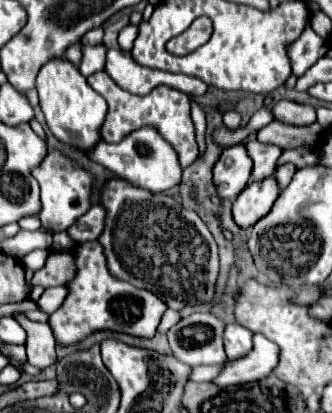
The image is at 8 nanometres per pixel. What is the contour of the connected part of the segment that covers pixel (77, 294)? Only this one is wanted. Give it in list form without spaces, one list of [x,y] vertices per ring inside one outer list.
[[[98,241],[80,243],[72,255],[76,261],[76,277],[66,285],[68,297],[64,299],[64,305],[60,305],[48,321],[58,345],[68,347],[80,343],[94,331],[120,331],[132,337],[152,339],[166,305],[154,293],[112,277],[106,269],[106,259]]]

